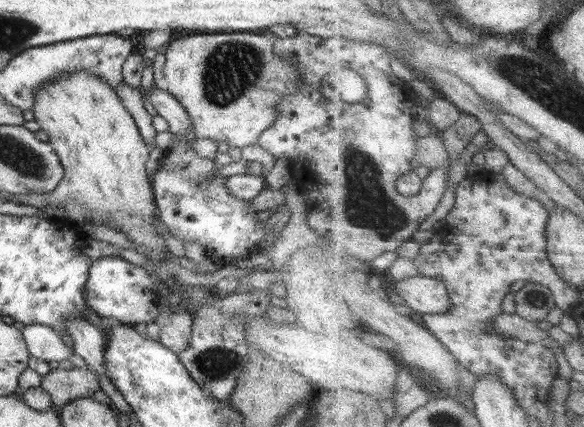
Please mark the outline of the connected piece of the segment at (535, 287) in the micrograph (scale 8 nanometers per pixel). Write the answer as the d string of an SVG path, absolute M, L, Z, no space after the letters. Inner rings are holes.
M534 281L517 293L516 301L517 312L534 322L548 320L548 314L559 306L555 292L549 286Z

